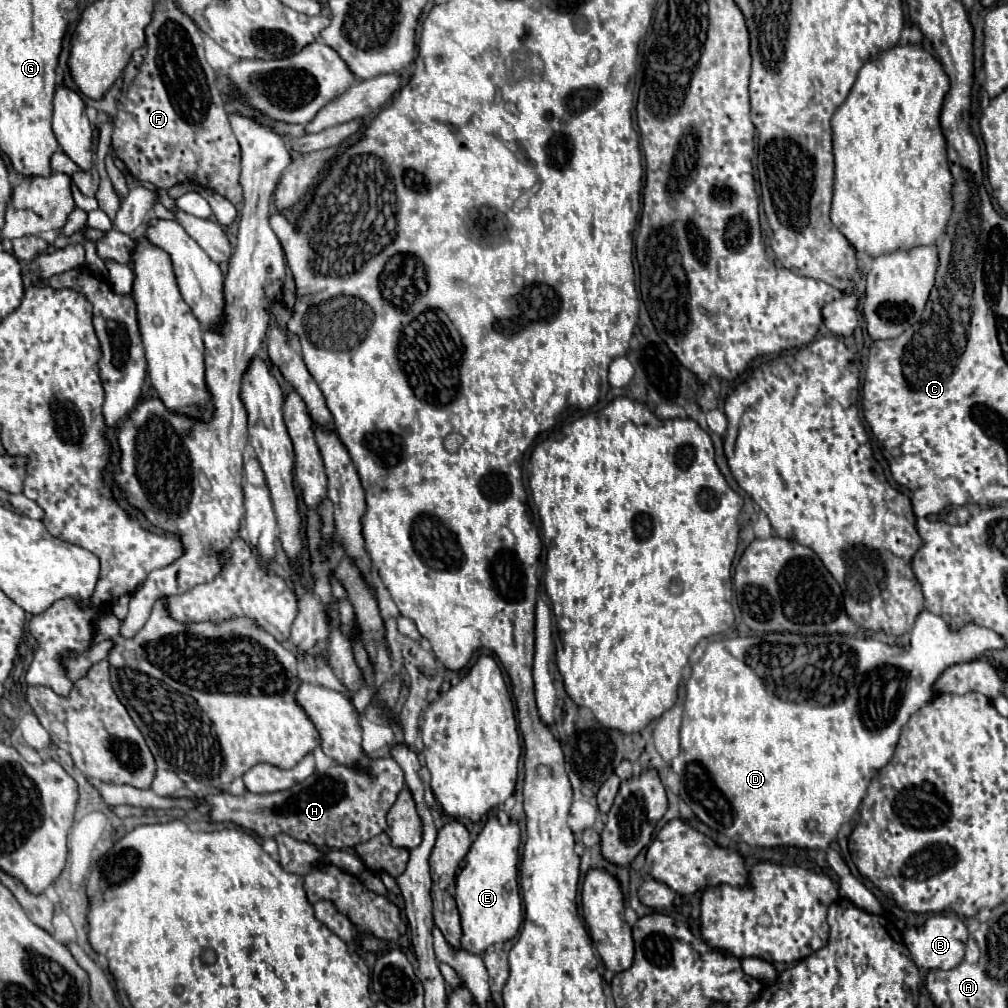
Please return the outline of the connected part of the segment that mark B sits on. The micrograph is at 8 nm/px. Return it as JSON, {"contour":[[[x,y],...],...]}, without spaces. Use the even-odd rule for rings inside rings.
{"contour":[[[947,914],[929,916],[923,926],[909,926],[903,932],[905,946],[909,948],[915,964],[925,970],[933,970],[933,968],[951,970],[953,966],[959,966],[959,962],[963,960],[963,954],[965,954],[967,936],[969,936],[969,932],[967,932],[965,924],[957,916],[947,916]]]}

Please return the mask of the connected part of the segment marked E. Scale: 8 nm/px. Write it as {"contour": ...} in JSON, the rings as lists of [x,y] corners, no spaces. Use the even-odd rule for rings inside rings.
{"contour":[[[489,818],[457,872],[455,903],[463,926],[461,948],[469,954],[483,954],[491,944],[515,938],[522,925],[522,899],[517,884],[519,836],[515,822],[501,826],[497,818]]]}

